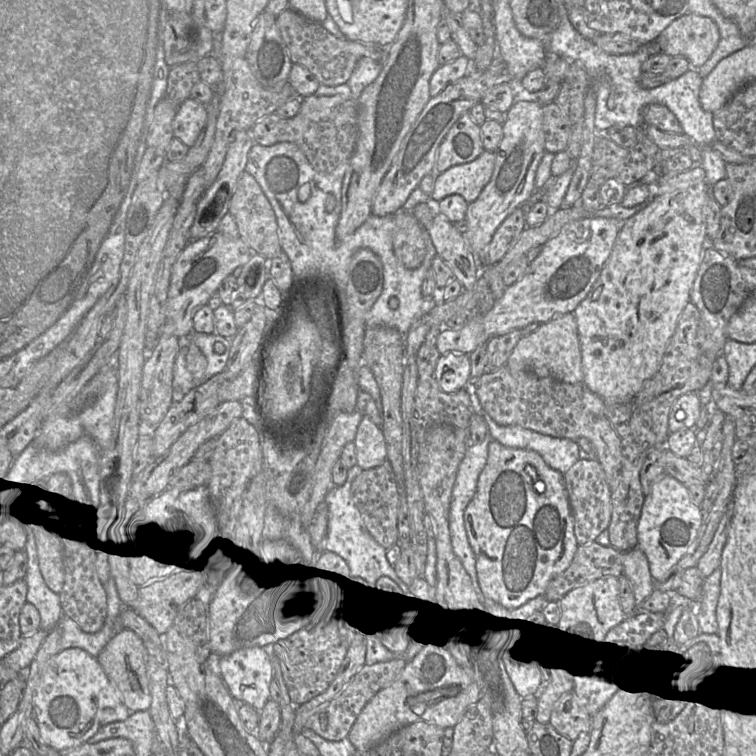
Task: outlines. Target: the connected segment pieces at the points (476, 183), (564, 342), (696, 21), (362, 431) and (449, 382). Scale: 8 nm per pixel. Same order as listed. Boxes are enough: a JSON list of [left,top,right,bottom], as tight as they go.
[[430,150,495,204],[505,313,582,384],[657,13,720,67],[353,416,387,471],[434,352,471,393]]

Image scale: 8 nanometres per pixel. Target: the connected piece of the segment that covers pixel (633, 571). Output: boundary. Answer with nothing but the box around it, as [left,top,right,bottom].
[623,548,657,611]

